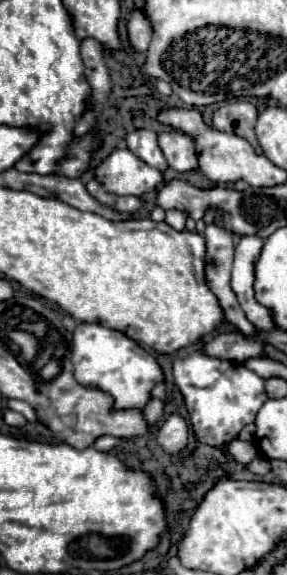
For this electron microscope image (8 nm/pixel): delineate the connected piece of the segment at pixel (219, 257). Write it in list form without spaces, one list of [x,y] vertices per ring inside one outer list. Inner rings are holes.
[[[209,225],[205,229],[205,281],[211,293],[217,297],[219,307],[229,323],[233,323],[241,333],[253,335],[257,329],[247,321],[241,307],[237,307],[237,297],[231,291],[231,263],[233,263],[233,233],[219,227]]]

